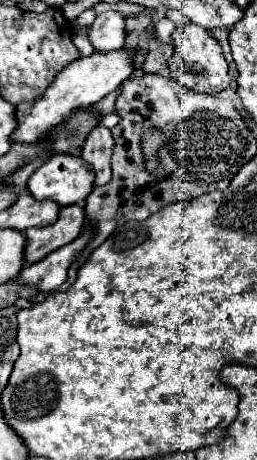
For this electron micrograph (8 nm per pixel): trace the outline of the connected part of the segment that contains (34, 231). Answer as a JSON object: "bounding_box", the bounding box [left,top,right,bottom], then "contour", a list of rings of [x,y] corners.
{"bounding_box":[25,206,85,264],"contour":[[[65,206],[59,212],[59,220],[45,228],[31,228],[25,232],[27,244],[25,244],[25,264],[35,264],[43,260],[53,250],[59,250],[61,246],[73,242],[85,224],[83,206]]]}

